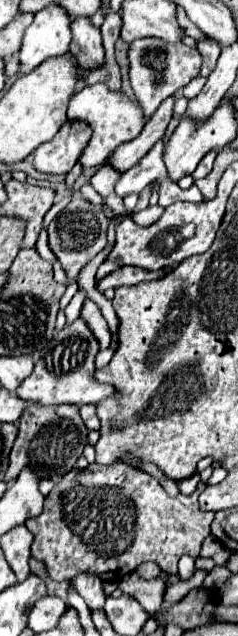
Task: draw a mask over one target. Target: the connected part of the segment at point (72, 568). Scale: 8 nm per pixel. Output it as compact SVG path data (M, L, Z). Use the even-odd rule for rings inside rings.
M114 462L112 466L92 464L92 466L88 466L86 470L78 470L78 468L74 468L72 472L64 474L64 476L56 482L56 486L50 490L50 494L48 494L46 500L44 500L44 510L42 510L42 514L36 516L36 518L28 518L28 522L26 522L28 530L34 534L32 556L38 558L38 560L42 560L42 562L46 564L48 574L50 574L50 578L54 578L54 580L72 580L76 574L82 574L82 572L98 574L98 576L102 576L102 578L108 576L108 574L116 574L116 578L120 578L120 576L132 574L142 562L148 562L148 560L154 560L164 572L168 572L168 574L176 574L176 572L178 572L178 560L180 560L180 556L188 554L188 556L194 556L194 558L196 558L196 556L200 554L202 540L210 534L210 524L212 524L212 520L214 520L214 512L206 512L206 510L200 508L200 504L198 504L198 496L200 496L202 490L204 490L204 484L198 484L198 488L196 488L190 496L186 496L186 494L180 492L180 494L176 494L176 496L172 498L172 496L168 496L166 490L158 484L158 480L154 480L148 472L138 470L138 468L132 468L132 466L124 464L124 462ZM102 468L106 468L106 472L104 472L104 474L100 472L100 474L92 480L92 484L88 484L88 482L86 482L86 474L88 474L88 472L94 472L94 470L102 470Z

